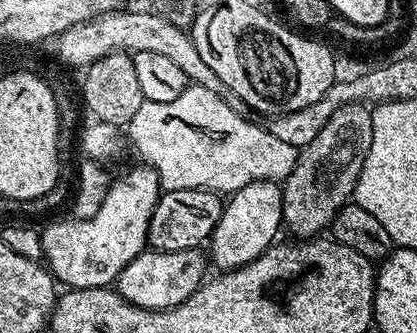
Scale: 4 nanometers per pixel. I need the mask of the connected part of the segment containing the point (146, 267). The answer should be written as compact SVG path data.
M200 247L185 250L171 250L170 252L146 250L138 254L131 262L127 262L127 266L123 266L123 270L117 275L115 281L115 291L120 294L127 302L131 302L140 308L147 310L167 310L168 308L178 308L183 302L187 302L187 298L191 298L191 294L195 294L195 290L200 288L206 279L205 260L207 264L207 256Z

